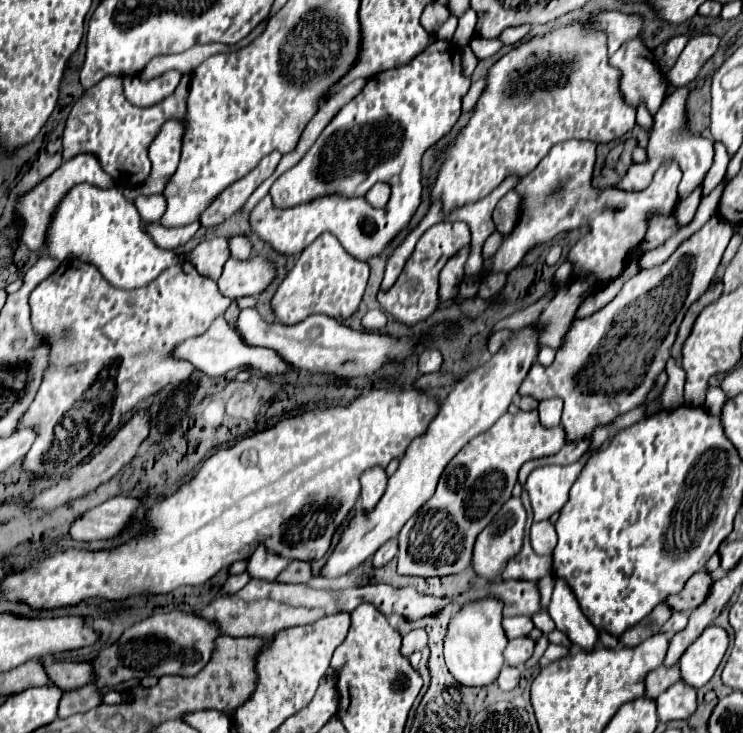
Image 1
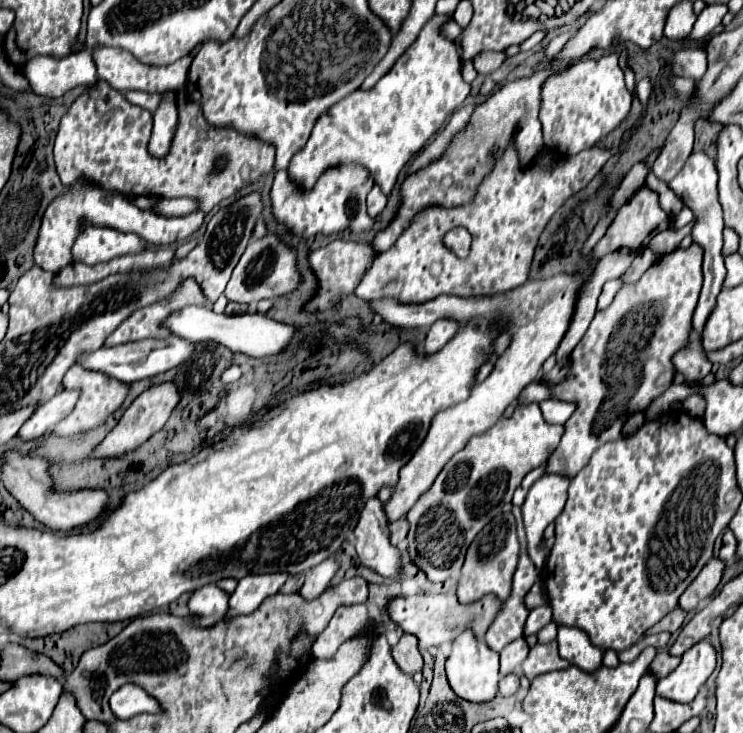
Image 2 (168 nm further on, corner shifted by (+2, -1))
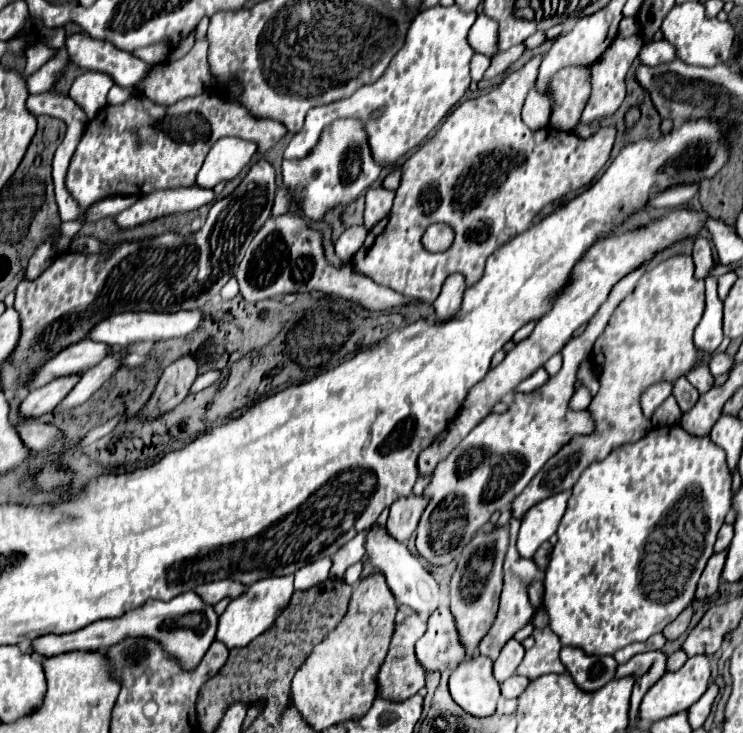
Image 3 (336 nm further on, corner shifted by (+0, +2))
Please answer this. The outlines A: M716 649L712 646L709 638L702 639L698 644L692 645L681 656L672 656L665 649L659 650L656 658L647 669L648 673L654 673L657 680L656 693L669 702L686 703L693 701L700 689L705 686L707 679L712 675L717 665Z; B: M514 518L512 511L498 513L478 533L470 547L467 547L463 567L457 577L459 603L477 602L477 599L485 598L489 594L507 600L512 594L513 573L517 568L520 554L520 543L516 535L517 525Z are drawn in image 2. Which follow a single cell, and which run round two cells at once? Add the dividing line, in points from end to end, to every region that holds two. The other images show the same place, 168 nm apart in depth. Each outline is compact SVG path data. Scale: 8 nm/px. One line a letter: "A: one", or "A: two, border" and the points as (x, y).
A: two, border (681, 657), (680, 662), (657, 682)
B: one

